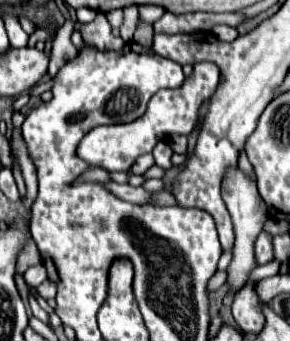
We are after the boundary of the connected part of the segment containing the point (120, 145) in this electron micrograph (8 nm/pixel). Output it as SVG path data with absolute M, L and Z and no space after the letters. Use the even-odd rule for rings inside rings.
M208 62L194 66L192 78L184 82L180 90L160 90L148 102L148 110L132 124L98 126L90 130L76 148L76 156L90 166L100 166L108 172L128 172L140 154L152 152L156 142L166 140L172 134L190 134L198 124L198 108L210 98L218 84L218 68Z

